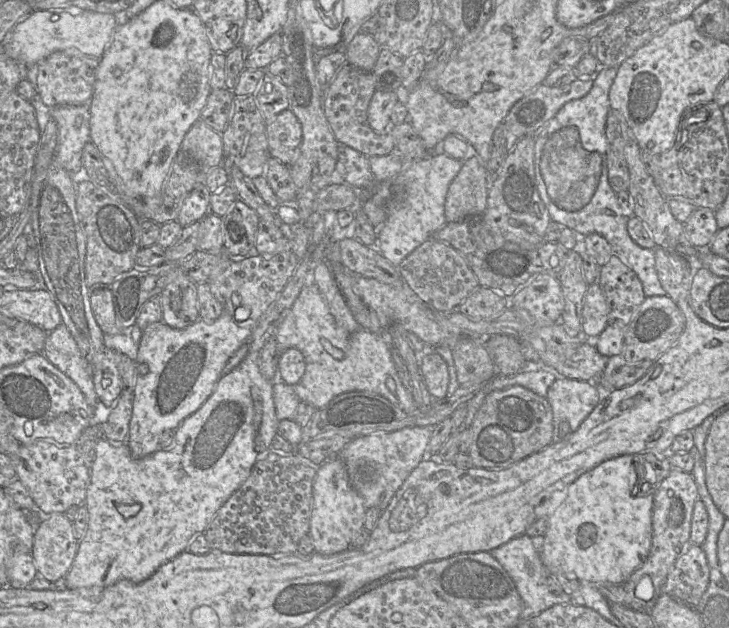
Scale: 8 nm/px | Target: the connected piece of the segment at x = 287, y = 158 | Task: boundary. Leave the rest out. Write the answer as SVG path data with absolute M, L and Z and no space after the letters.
M289 109L267 121L267 139L270 156L287 166L293 165L300 153L302 126Z

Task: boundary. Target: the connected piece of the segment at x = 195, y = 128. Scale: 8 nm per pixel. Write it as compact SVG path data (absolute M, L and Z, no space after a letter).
M200 119L185 134L180 151L195 158L208 171L224 162L222 134Z

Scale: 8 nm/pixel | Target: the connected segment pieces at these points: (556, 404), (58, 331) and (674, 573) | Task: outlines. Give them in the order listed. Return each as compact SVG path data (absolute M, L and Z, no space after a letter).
M558 377L549 387L546 399L552 408L552 443L561 438L559 424L567 421L570 431L576 431L600 402L603 393L594 381Z
M61 324L48 333L41 354L79 387L90 406L96 407L98 398L92 366L82 356L76 341L65 325Z
M690 543L672 566L662 593L695 607L706 592L710 571L702 546Z

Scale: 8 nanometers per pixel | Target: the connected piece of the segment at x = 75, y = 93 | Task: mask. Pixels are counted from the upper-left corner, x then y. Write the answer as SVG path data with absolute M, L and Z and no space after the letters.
M75 48L57 50L37 64L35 90L38 99L48 108L89 104L93 94L99 60Z

